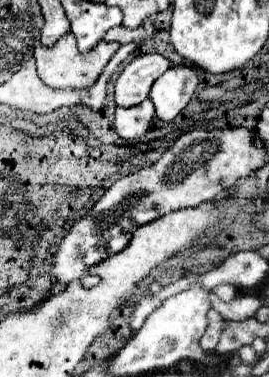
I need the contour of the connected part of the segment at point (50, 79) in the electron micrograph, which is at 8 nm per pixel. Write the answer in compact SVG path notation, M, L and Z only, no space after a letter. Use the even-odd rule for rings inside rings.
M67 33L59 43L55 43L55 47L37 47L35 49L35 61L37 61L37 73L39 79L53 87L53 89L87 89L95 83L95 79L101 75L101 71L105 69L105 65L109 63L109 59L113 57L113 53L119 49L117 43L105 43L101 41L95 49L91 49L89 53L79 53L77 45L75 45L75 37L71 33Z

